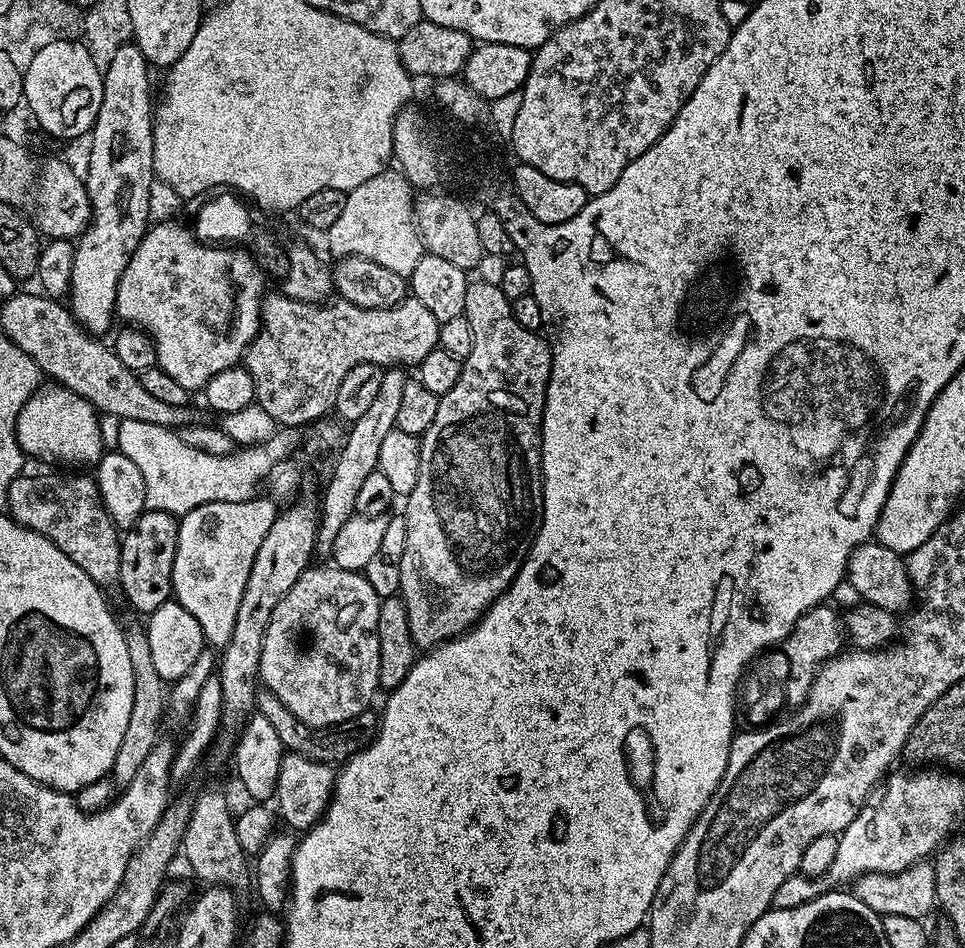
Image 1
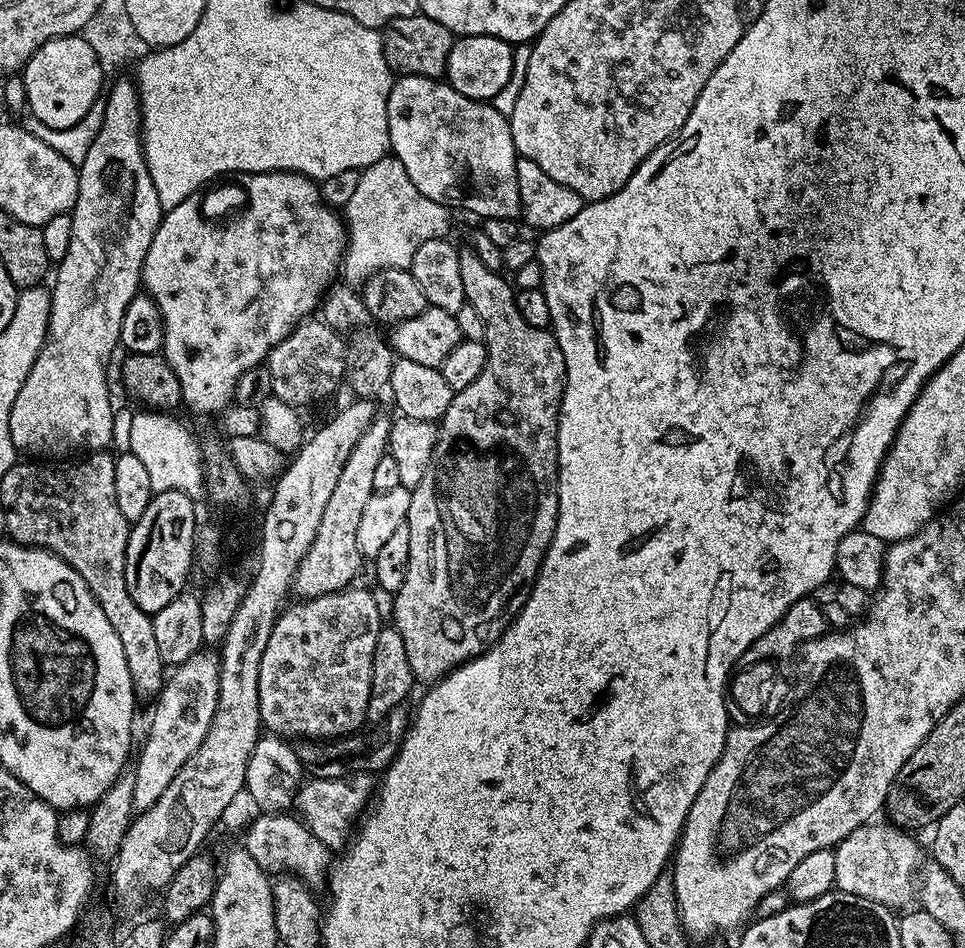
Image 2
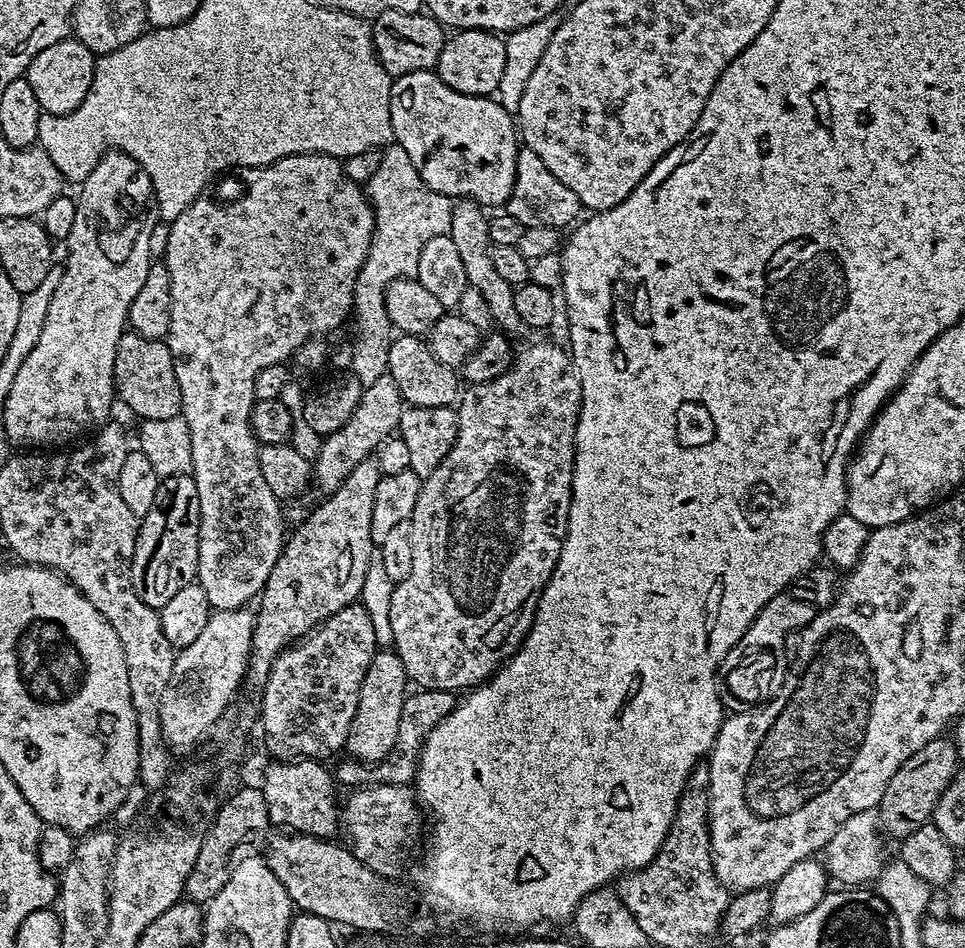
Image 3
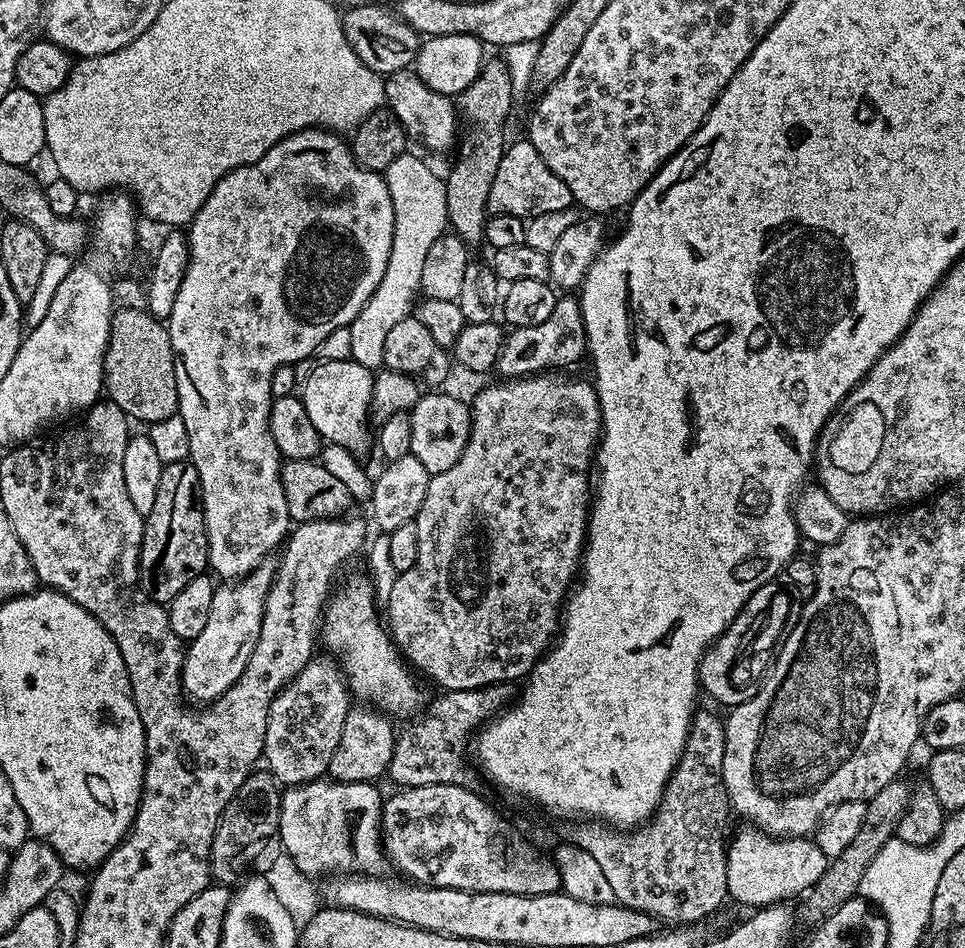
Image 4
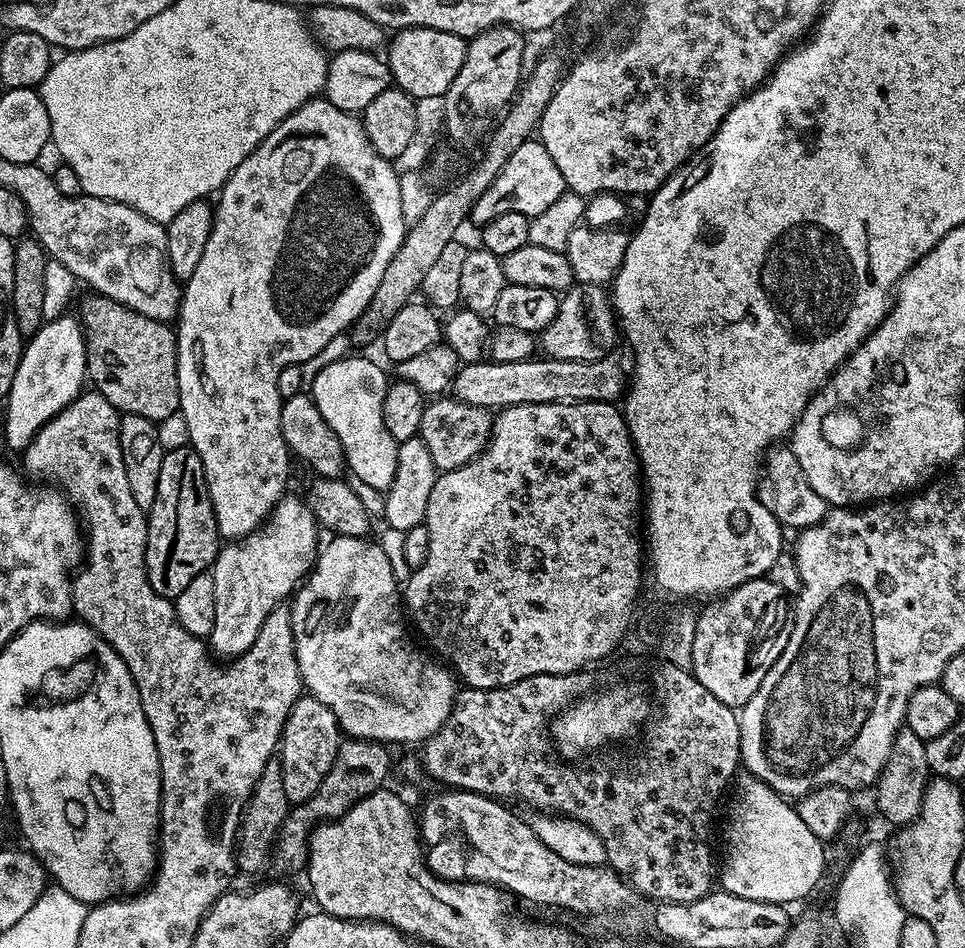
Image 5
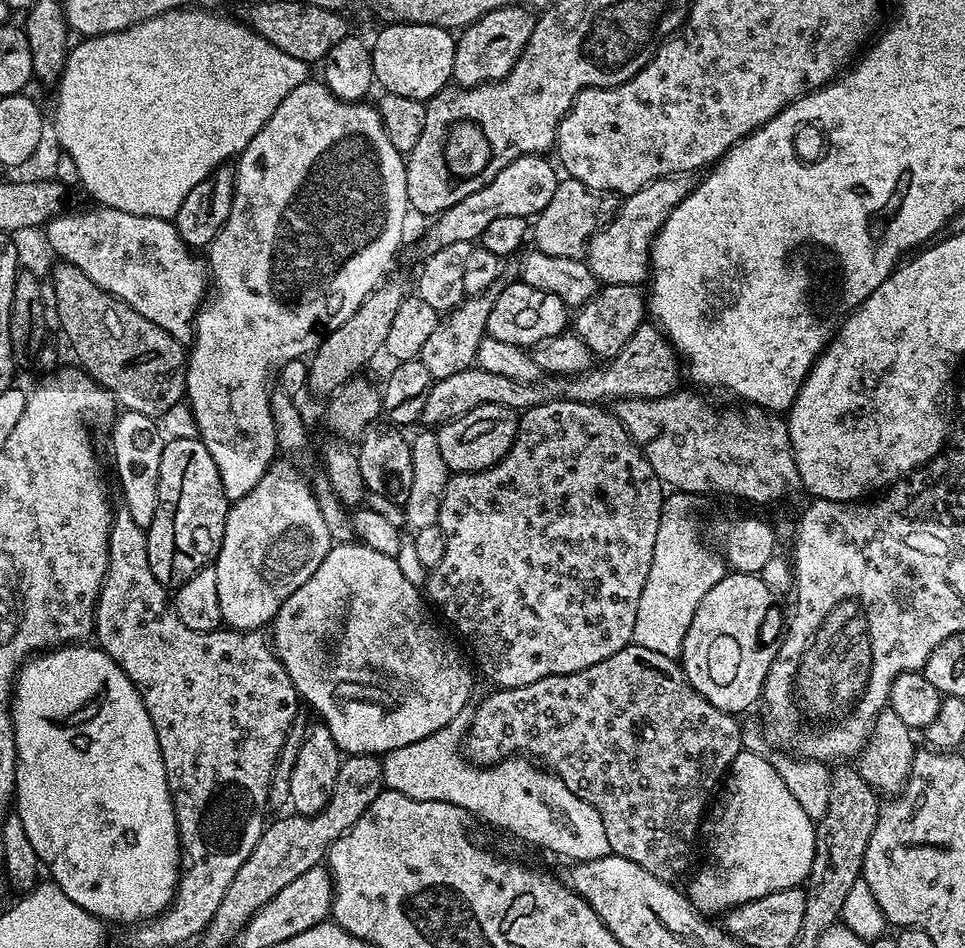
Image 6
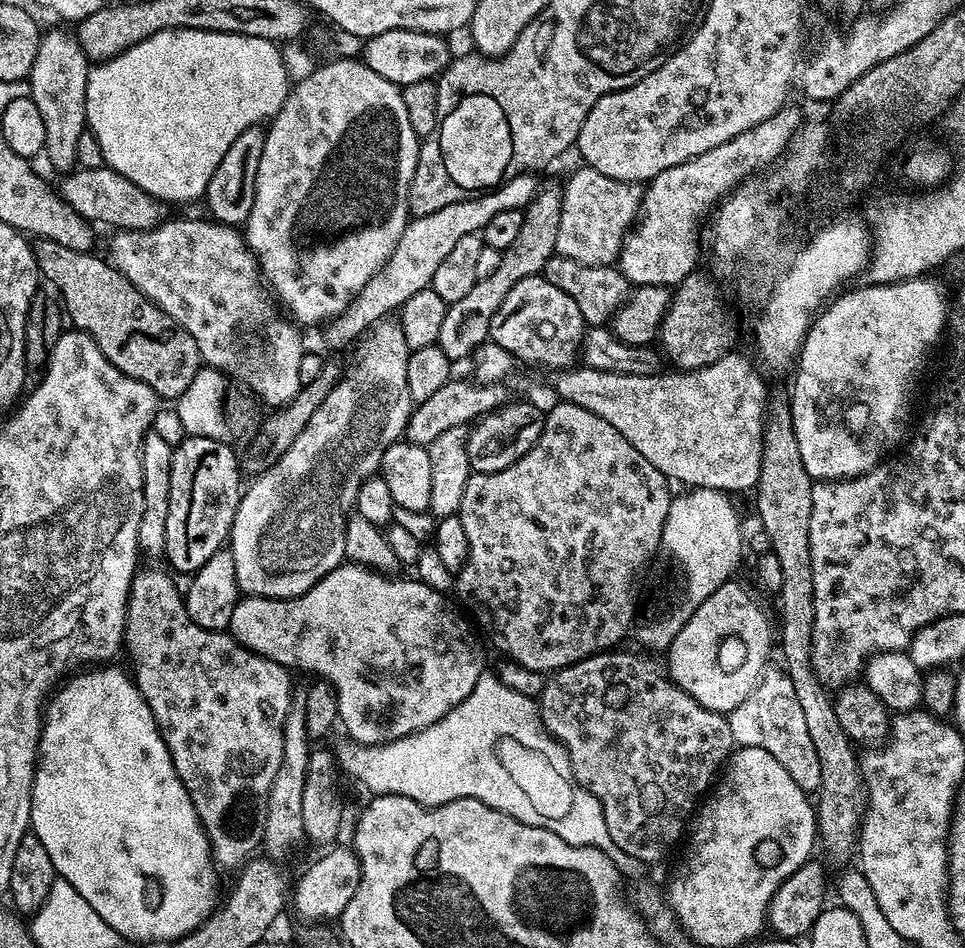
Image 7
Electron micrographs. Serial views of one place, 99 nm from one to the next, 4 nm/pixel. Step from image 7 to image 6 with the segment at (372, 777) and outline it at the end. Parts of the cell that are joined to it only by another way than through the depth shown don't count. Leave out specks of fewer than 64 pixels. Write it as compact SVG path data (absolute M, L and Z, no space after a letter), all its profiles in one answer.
M460 718L451 720L442 730L387 753L382 760L385 789L401 792L415 800L450 802L466 809L473 817L481 816L482 819L513 832L520 840L529 840L556 856L565 856L568 862L597 860L612 852L610 842L606 838L606 826L602 826L598 810L594 810L590 802L571 792L556 777L555 772L545 770L539 763L528 758L509 758L491 766L473 766L469 763L462 755L462 741L466 735L466 724L462 721Z

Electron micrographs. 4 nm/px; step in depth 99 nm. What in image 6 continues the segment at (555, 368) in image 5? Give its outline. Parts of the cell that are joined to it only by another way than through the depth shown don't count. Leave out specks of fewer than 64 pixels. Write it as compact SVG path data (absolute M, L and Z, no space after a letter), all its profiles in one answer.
M652 322L638 326L621 352L612 359L605 359L600 365L601 368L593 366L585 372L569 375L567 378L548 378L543 383L535 384L506 378L506 375L492 374L488 370L473 366L458 374L450 374L450 378L442 378L433 383L430 398L426 398L426 406L422 410L420 420L428 423L425 424L428 426L439 426L462 418L462 414L470 414L470 410L483 404L505 404L506 407L517 410L527 410L535 404L543 404L545 400L561 398L583 404L600 404L608 402L604 400L615 402L629 398L671 396L681 387L681 357L673 348L672 341Z

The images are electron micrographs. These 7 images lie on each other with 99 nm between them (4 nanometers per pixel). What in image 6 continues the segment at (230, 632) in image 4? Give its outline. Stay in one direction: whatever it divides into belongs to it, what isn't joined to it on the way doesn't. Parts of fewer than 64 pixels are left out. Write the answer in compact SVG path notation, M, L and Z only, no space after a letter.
M273 462L262 482L258 482L250 494L235 501L228 509L226 530L214 567L218 578L220 618L232 630L260 630L271 625L286 598L290 598L298 586L325 567L328 552L334 546L333 537L324 527L324 519L320 517L319 511L312 509L311 512L304 508L314 500L309 481L300 477L296 469L299 467L295 463L280 463Z

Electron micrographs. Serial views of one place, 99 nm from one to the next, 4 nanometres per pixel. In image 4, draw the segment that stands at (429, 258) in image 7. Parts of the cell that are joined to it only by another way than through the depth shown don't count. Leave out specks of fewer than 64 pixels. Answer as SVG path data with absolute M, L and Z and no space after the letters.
M520 138L517 144L509 143L504 150L498 170L494 174L494 182L488 195L488 210L491 215L514 214L531 218L542 214L554 214L573 207L570 186L542 162L542 154L534 150L534 146L526 138Z

